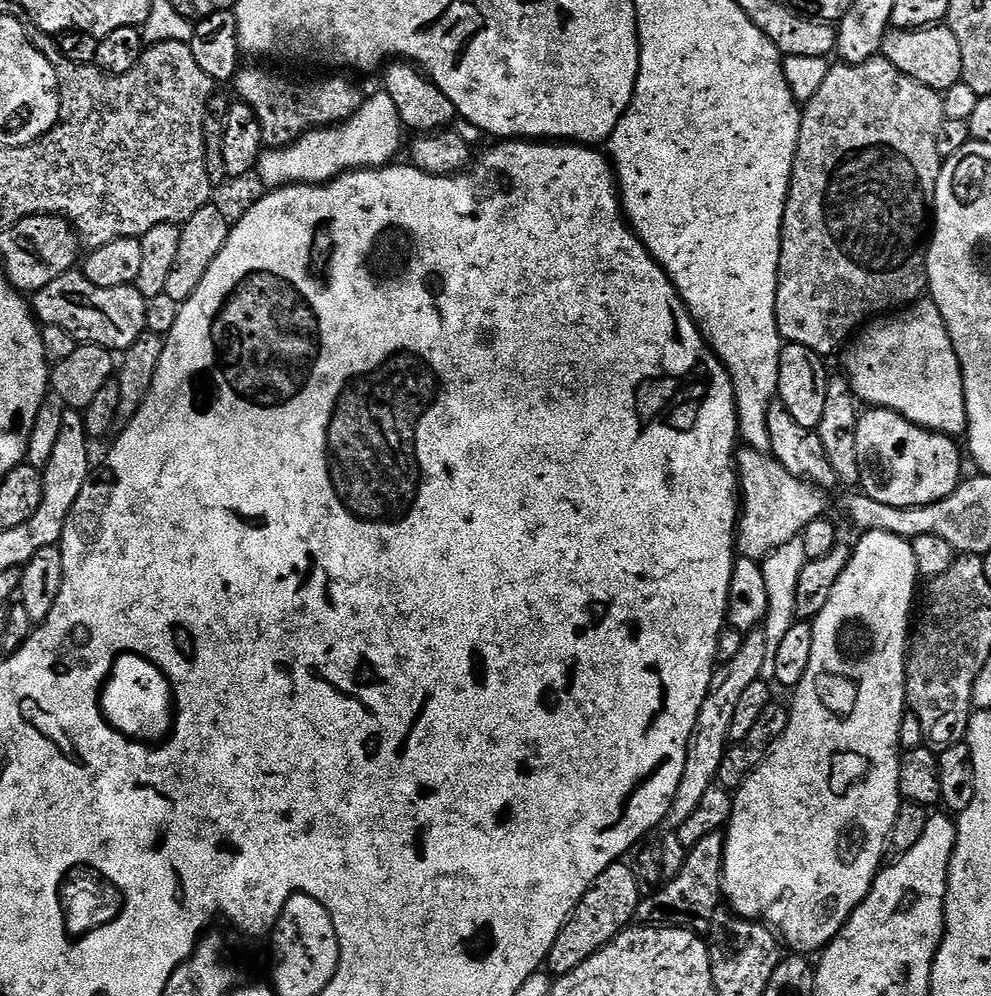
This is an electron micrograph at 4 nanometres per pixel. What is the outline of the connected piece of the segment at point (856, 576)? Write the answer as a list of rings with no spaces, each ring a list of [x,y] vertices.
[[[864,532],[861,535],[861,540],[854,544],[852,548],[852,557],[848,559],[848,565],[842,570],[842,578],[838,578],[838,582],[834,586],[833,592],[830,593],[830,602],[826,602],[826,606],[822,606],[822,614],[818,614],[815,620],[811,621],[812,629],[814,630],[814,647],[810,650],[810,667],[806,670],[808,675],[806,678],[802,678],[802,682],[796,689],[794,689],[794,695],[796,696],[790,703],[790,711],[788,714],[788,725],[786,730],[782,734],[782,738],[775,746],[772,747],[772,751],[769,752],[768,756],[755,770],[750,774],[750,778],[746,778],[746,782],[742,787],[735,789],[734,799],[732,801],[732,817],[729,818],[726,825],[726,835],[724,838],[724,894],[723,899],[726,901],[733,913],[738,916],[744,917],[745,920],[755,920],[763,917],[763,912],[768,912],[776,904],[776,924],[775,927],[778,929],[779,935],[782,937],[783,943],[788,944],[793,953],[796,954],[813,954],[812,952],[819,953],[821,950],[828,947],[829,942],[836,937],[841,928],[844,927],[845,922],[852,917],[852,912],[862,903],[868,896],[868,893],[872,891],[872,884],[876,881],[876,873],[880,871],[882,867],[882,861],[880,859],[884,856],[884,848],[889,847],[890,837],[892,834],[892,827],[894,826],[894,818],[898,818],[898,810],[902,803],[902,797],[900,794],[900,787],[898,786],[898,770],[900,769],[900,757],[902,755],[902,749],[898,742],[898,726],[902,726],[902,718],[906,711],[906,701],[908,695],[906,694],[906,678],[904,677],[904,667],[908,664],[908,642],[910,639],[910,621],[913,619],[912,616],[912,603],[916,600],[916,580],[921,579],[920,571],[916,565],[916,559],[914,558],[914,550],[912,549],[912,540],[903,536],[895,536],[889,532]]]

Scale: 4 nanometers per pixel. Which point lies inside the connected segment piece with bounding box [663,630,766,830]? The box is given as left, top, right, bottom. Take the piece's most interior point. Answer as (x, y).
(709, 742)

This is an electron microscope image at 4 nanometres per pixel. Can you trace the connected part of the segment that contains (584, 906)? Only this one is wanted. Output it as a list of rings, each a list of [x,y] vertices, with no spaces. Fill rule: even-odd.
[[[628,862],[611,864],[590,886],[590,890],[578,902],[570,918],[562,926],[546,961],[546,968],[553,977],[559,978],[578,970],[586,958],[605,948],[618,933],[623,932],[636,920],[636,911],[642,899],[640,880]]]

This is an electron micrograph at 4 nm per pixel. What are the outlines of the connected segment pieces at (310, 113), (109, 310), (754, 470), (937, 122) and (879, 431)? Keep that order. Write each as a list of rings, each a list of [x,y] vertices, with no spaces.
[[[241,67],[236,74],[234,87],[241,101],[249,104],[258,114],[262,126],[262,138],[269,149],[284,148],[292,144],[299,136],[305,136],[313,128],[327,128],[349,120],[364,103],[365,93],[360,93],[356,84],[347,80],[347,75],[332,74],[325,80],[291,80],[288,76],[279,76],[268,68]]]
[[[73,270],[54,278],[50,286],[35,293],[30,300],[33,313],[41,325],[62,326],[80,344],[97,344],[109,350],[129,348],[146,330],[147,300],[136,287],[94,286],[83,271]]]
[[[741,447],[736,453],[736,471],[738,496],[742,501],[738,508],[736,546],[745,560],[763,562],[771,552],[797,539],[810,522],[825,515],[825,493],[797,478],[769,453]]]
[[[878,55],[873,60],[861,64],[833,63],[822,82],[822,87],[818,89],[818,94],[814,94],[814,98],[810,98],[803,105],[796,157],[792,163],[792,181],[788,187],[788,201],[784,207],[784,221],[780,231],[776,325],[780,331],[781,341],[806,346],[806,350],[814,350],[820,356],[828,358],[831,357],[831,352],[838,351],[840,347],[843,349],[849,343],[853,333],[865,322],[881,314],[891,313],[893,309],[900,310],[903,304],[911,306],[925,295],[928,287],[930,221],[934,216],[936,187],[942,167],[937,139],[938,126],[942,126],[945,120],[942,110],[943,101],[944,97],[941,93],[935,92],[930,86],[922,86],[922,82],[914,82],[914,78],[902,74],[902,70],[898,70],[889,60]]]
[[[869,407],[861,415],[858,422],[858,466],[860,467],[860,479],[858,481],[863,495],[874,498],[874,502],[886,502],[886,506],[898,506],[899,508],[909,508],[910,506],[926,506],[938,502],[942,498],[946,498],[951,492],[960,485],[962,473],[960,473],[960,452],[962,456],[962,448],[960,448],[955,439],[951,436],[943,436],[941,432],[931,432],[928,428],[920,428],[917,424],[911,424],[902,414],[898,414],[889,408],[873,408]]]

